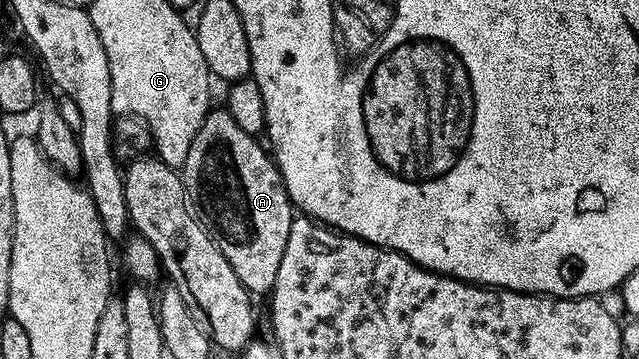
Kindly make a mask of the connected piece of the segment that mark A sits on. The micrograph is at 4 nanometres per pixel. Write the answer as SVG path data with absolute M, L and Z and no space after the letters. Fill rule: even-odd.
M216 108L197 131L181 176L188 198L209 226L221 255L229 259L237 279L248 293L267 295L275 285L285 243L289 243L293 206L272 154L255 141L258 140L252 134L237 127L226 108Z

